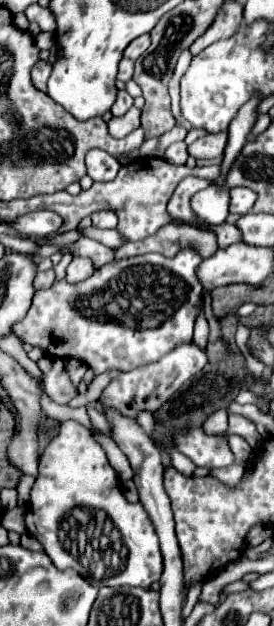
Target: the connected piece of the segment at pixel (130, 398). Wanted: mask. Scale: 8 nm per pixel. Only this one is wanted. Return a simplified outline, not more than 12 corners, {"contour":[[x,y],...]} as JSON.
{"contour":[[196,343],[120,373],[100,401],[136,419],[202,371]]}

